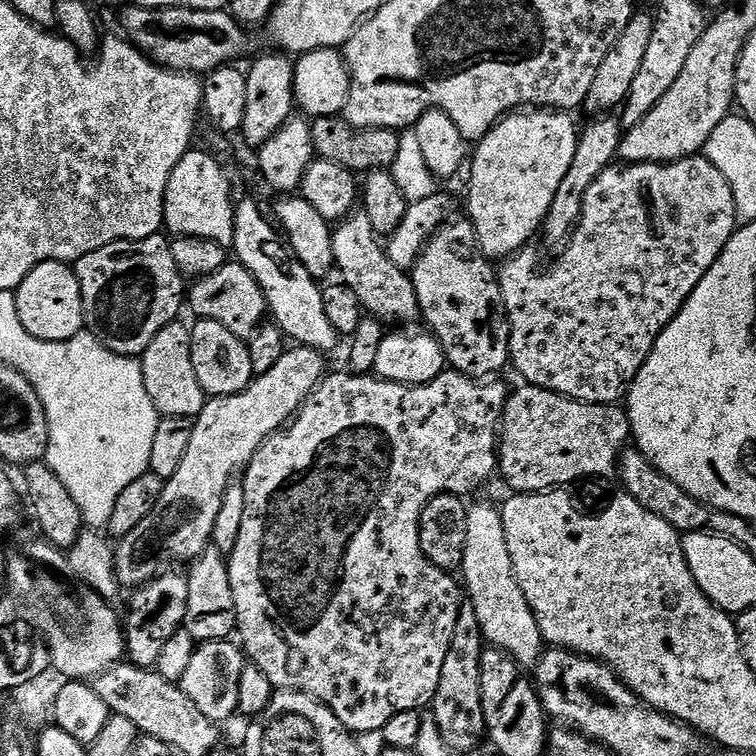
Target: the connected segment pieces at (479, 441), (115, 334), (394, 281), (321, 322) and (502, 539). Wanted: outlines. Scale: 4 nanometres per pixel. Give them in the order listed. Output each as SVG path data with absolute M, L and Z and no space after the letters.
M348 370L343 371L336 372L333 376L332 373L325 375L320 385L308 395L306 402L302 405L299 412L296 413L290 426L285 427L283 431L275 432L254 453L247 468L244 469L242 473L242 487L246 498L246 508L242 510L242 526L238 530L238 540L227 557L228 573L230 574L230 590L234 592L236 632L238 633L239 643L242 645L242 651L250 663L258 666L258 670L262 670L262 674L266 674L266 678L270 678L273 689L285 692L301 692L307 696L313 696L315 700L321 700L338 718L338 722L342 722L342 726L346 726L349 732L353 734L361 734L360 732L379 733L386 726L386 722L390 722L390 718L394 718L394 714L402 714L402 710L427 709L438 690L438 678L442 678L442 662L446 662L446 654L450 650L450 638L454 638L454 622L458 622L458 610L462 603L462 588L458 583L457 577L456 580L452 577L455 575L451 571L434 566L434 562L430 562L430 558L426 558L426 554L422 554L422 542L418 538L422 510L426 506L426 502L430 502L430 498L434 498L437 494L449 492L452 496L464 498L467 497L467 492L472 492L475 488L482 487L492 475L494 477L497 475L498 433L502 427L504 403L509 398L510 388L507 388L504 384L499 384L499 379L496 378L474 380L470 376L462 375L461 372L453 372L451 370L445 370L442 374L438 374L438 378L434 378L425 384L395 384L389 380L379 379L372 374L353 374Z
M164 234L141 240L110 242L110 246L102 246L102 250L94 250L75 261L74 271L82 290L85 329L114 354L137 358L143 356L146 346L154 342L154 334L179 317L176 315L180 312L180 304L182 308L186 300L186 280L174 263L169 237Z
M363 210L349 212L347 218L333 227L332 249L336 259L335 271L340 271L339 279L358 294L358 302L365 313L388 326L408 326L421 319L418 294L412 285L411 275L390 262L381 237L376 235L374 226L370 226L370 218Z
M252 200L235 201L236 213L234 214L234 242L231 251L235 259L258 282L265 300L268 302L268 312L271 319L280 327L285 337L293 345L302 348L312 348L316 352L325 354L338 341L338 333L334 326L330 326L330 318L326 318L322 298L324 293L321 285L302 266L291 247L282 239L281 233L272 229L272 224L264 220L264 212Z
M472 504L468 509L468 517L466 518L466 554L464 555L464 563L462 565L462 573L464 572L464 580L462 576L462 584L466 589L467 599L474 606L474 614L478 614L478 622L482 626L482 634L485 641L493 648L501 648L502 651L508 656L512 656L516 659L517 664L521 666L535 665L536 661L540 659L542 653L546 648L546 641L544 635L538 630L538 622L534 618L534 614L530 610L530 602L526 602L526 594L522 594L522 586L518 586L518 582L514 578L514 566L510 562L510 549L506 547L506 530L504 529L504 523L500 517L501 509L496 508L492 504Z

